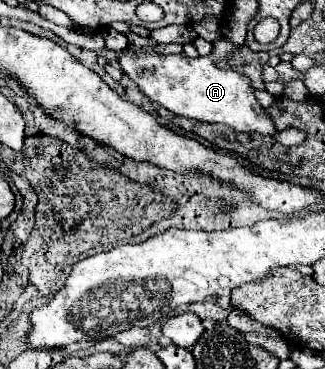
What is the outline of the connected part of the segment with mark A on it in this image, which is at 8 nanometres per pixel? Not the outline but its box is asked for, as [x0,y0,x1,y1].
[119,49,275,135]

